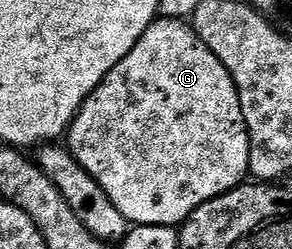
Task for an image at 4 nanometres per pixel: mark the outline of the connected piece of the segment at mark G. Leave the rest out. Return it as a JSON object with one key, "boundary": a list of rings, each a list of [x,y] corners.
{"boundary":[[[161,16],[149,25],[147,32],[143,32],[143,36],[135,44],[135,48],[131,48],[131,52],[127,52],[127,56],[123,56],[123,60],[119,60],[119,64],[115,64],[115,68],[111,68],[111,72],[107,72],[107,76],[93,89],[91,96],[87,96],[87,100],[73,117],[73,123],[69,125],[68,138],[67,148],[75,156],[75,160],[79,160],[79,164],[83,168],[87,168],[87,172],[91,172],[91,176],[95,176],[95,180],[101,185],[103,192],[107,192],[107,196],[111,196],[111,204],[115,204],[115,208],[119,208],[119,212],[123,212],[125,219],[133,226],[163,224],[164,226],[180,227],[189,221],[190,216],[200,206],[223,196],[229,190],[234,190],[236,186],[242,185],[249,174],[249,129],[243,116],[239,92],[235,88],[227,68],[223,68],[223,64],[215,56],[215,52],[211,52],[211,48],[207,48],[207,44],[203,44],[203,40],[195,33],[188,21],[179,18]]]}

